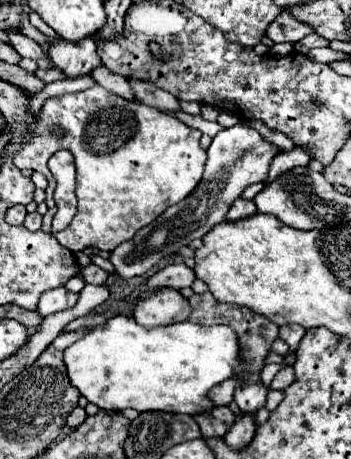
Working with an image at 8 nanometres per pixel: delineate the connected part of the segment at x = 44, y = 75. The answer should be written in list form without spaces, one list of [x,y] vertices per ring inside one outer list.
[[[52,66],[50,70],[40,70],[40,68],[38,68],[38,70],[34,72],[34,76],[38,76],[38,78],[40,78],[42,82],[46,82],[46,84],[48,84],[48,82],[54,82],[54,80],[60,80],[60,78],[66,78],[56,66]]]

